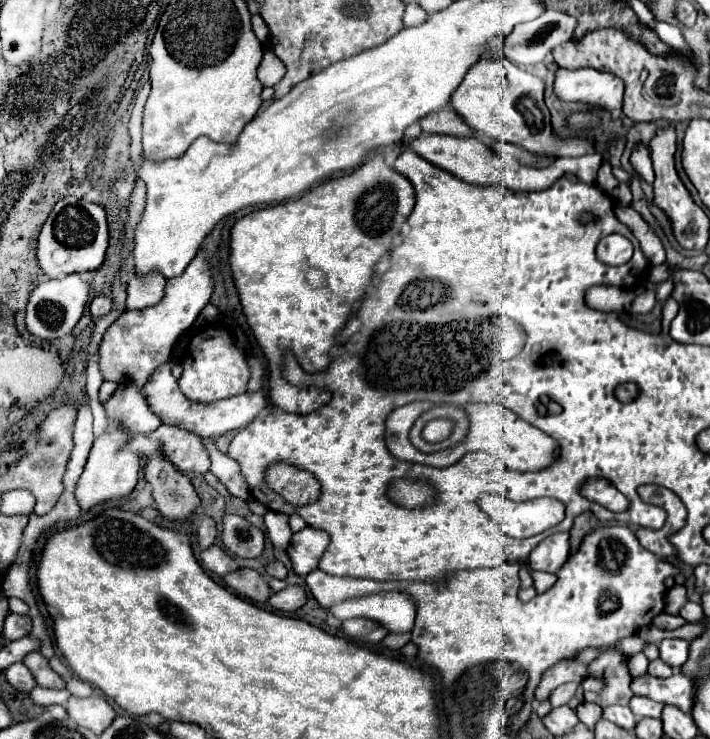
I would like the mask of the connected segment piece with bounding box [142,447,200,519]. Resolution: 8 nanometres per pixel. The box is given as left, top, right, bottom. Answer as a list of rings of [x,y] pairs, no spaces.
[[[156,447],[144,461],[144,479],[152,485],[152,495],[158,511],[170,519],[186,519],[198,505],[198,495],[188,481]]]

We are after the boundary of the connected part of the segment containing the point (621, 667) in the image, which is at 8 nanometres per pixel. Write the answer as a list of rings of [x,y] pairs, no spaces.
[[[604,653],[598,661],[590,665],[590,675],[602,675],[606,681],[606,689],[602,693],[584,693],[586,701],[594,701],[600,707],[606,705],[628,705],[628,699],[632,697],[630,691],[630,673],[626,667],[626,659],[620,653]]]

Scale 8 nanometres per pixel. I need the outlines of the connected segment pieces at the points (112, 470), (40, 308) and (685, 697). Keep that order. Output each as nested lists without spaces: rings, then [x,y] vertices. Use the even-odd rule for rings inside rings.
[[[110,423],[106,435],[94,439],[94,447],[90,451],[88,463],[86,463],[86,467],[78,479],[78,485],[74,489],[74,497],[82,511],[90,511],[102,503],[118,501],[118,499],[130,495],[132,489],[136,487],[138,471],[140,471],[140,457],[134,451],[130,451],[128,441],[130,439],[122,431],[122,427],[114,425],[114,423]]]
[[[72,273],[72,275],[64,275],[60,279],[50,279],[40,283],[28,301],[28,313],[26,313],[26,329],[40,337],[40,339],[58,339],[68,335],[74,325],[78,323],[84,307],[88,303],[88,283],[80,277],[80,273]]]
[[[650,673],[632,677],[632,691],[636,695],[644,695],[664,705],[676,705],[684,713],[690,713],[692,709],[694,687],[692,687],[692,681],[680,673],[674,673],[668,679],[652,677]]]

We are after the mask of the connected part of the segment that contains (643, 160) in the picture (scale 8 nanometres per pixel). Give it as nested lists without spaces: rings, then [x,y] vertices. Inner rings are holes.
[[[638,145],[634,151],[632,151],[632,157],[630,157],[636,173],[646,181],[646,183],[654,182],[654,171],[652,171],[652,161],[650,161],[650,153],[646,147]]]

